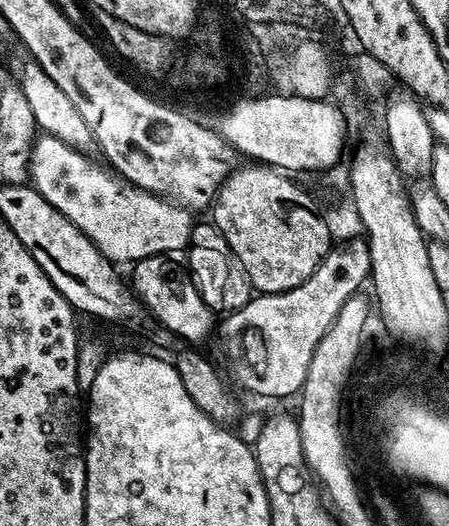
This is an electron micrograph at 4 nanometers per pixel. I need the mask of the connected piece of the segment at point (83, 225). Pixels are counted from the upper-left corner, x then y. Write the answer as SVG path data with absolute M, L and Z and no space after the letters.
M42 134L35 137L34 146L30 150L28 178L40 196L48 200L57 212L63 213L108 261L113 264L133 264L153 254L169 255L170 250L178 250L191 241L196 218L185 206L163 198L161 194L141 190L139 186L126 181L121 174L107 168L101 161L93 162L92 159L90 154L81 154L76 148L64 144L64 140L56 140L51 134Z

